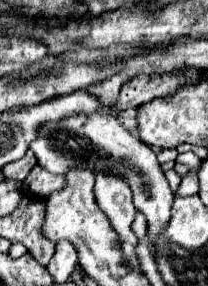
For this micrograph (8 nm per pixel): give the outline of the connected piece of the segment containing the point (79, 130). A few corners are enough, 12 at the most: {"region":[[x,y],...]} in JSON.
{"region":[[104,110],[40,126],[52,174],[120,176],[154,244],[174,192],[154,150]]}

